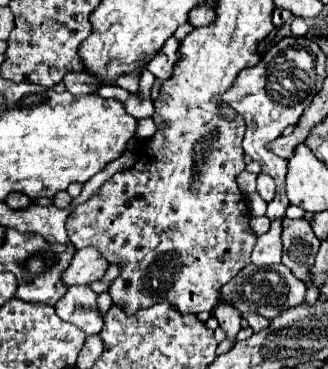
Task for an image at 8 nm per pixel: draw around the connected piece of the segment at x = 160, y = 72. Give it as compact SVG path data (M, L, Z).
M171 36L154 58L147 64L146 68L156 77L153 89L151 89L151 99L157 101L161 84L171 77L174 63L177 59L177 49L179 42Z

